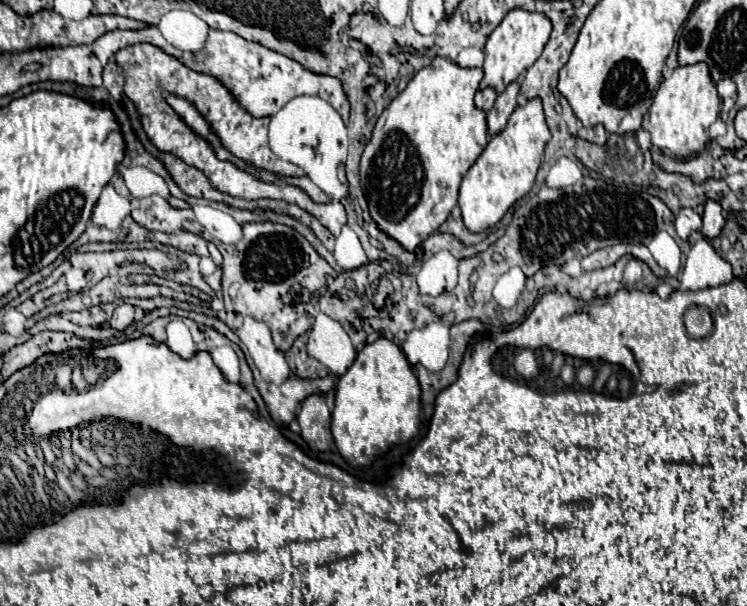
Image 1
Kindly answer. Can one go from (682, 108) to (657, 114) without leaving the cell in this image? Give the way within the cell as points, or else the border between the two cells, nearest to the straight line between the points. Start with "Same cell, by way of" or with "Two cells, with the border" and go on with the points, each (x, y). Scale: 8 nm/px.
Same cell, by way of (666, 121)

